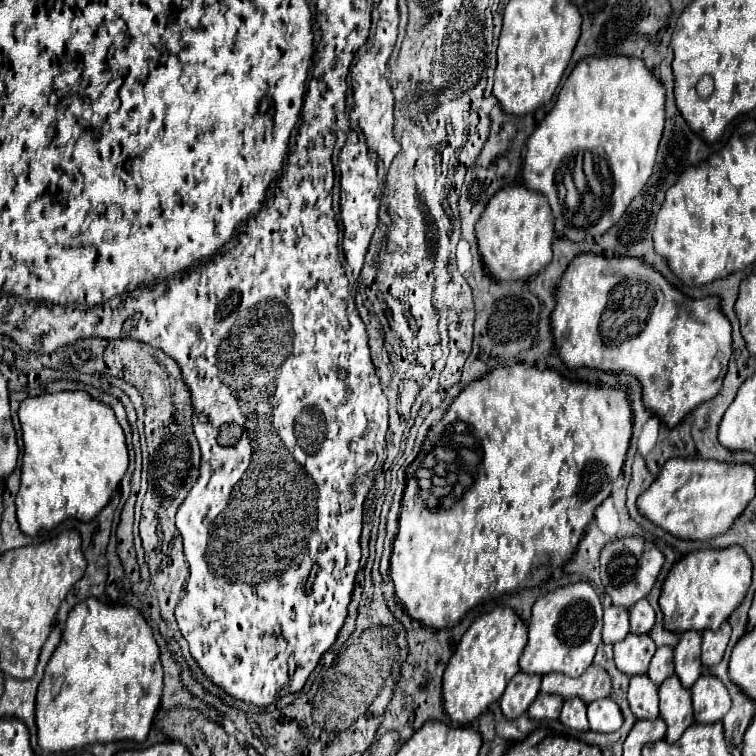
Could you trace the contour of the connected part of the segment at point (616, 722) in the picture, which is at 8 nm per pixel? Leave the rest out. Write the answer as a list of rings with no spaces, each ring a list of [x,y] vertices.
[[[610,697],[598,699],[588,705],[588,721],[592,731],[612,733],[622,727],[622,711]]]

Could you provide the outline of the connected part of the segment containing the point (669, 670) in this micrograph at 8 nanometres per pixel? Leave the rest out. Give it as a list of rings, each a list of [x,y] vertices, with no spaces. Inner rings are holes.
[[[664,645],[658,647],[656,655],[652,657],[650,669],[648,669],[648,677],[652,679],[652,683],[660,685],[664,679],[668,679],[670,675],[674,675],[674,661],[672,661],[672,647]]]

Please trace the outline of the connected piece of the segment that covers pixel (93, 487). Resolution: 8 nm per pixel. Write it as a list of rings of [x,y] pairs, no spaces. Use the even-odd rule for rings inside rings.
[[[60,391],[60,393],[42,393],[38,397],[30,397],[30,399],[24,399],[20,403],[20,409],[18,409],[18,419],[20,419],[20,425],[22,425],[22,441],[24,441],[24,453],[22,453],[22,479],[20,479],[20,491],[18,491],[18,497],[16,497],[16,507],[18,507],[18,523],[20,523],[20,529],[22,533],[26,535],[36,535],[36,533],[42,533],[42,531],[50,531],[52,527],[56,527],[60,521],[64,519],[80,519],[80,521],[90,521],[92,517],[98,515],[98,511],[110,501],[112,493],[116,491],[116,487],[120,485],[120,479],[124,477],[126,469],[128,469],[128,449],[126,449],[126,439],[124,439],[124,431],[120,427],[120,423],[116,421],[114,417],[114,411],[112,407],[108,407],[106,403],[100,403],[96,399],[92,399],[88,393],[82,393],[82,391]]]

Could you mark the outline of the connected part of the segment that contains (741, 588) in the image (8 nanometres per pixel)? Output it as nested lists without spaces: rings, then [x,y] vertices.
[[[738,545],[714,549],[710,555],[702,551],[692,551],[684,555],[672,567],[662,585],[660,607],[664,613],[664,627],[676,633],[684,633],[690,629],[706,631],[708,627],[718,627],[744,599],[750,587],[750,577],[752,561]]]

